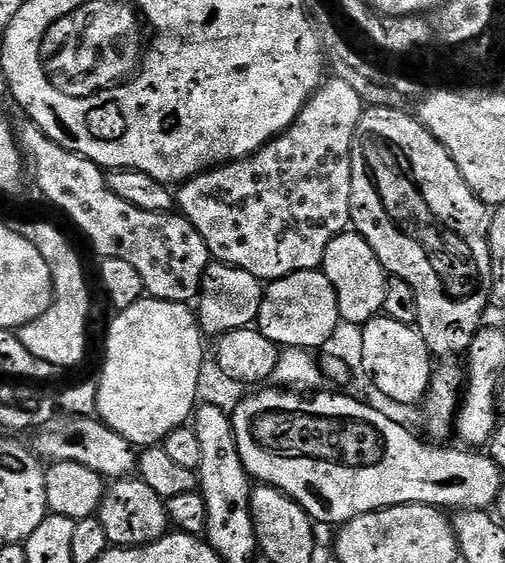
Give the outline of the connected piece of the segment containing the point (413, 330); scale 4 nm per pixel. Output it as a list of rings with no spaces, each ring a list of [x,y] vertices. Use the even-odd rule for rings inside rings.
[[[379,314],[361,325],[360,332],[362,332],[362,364],[370,375],[369,383],[377,386],[381,393],[395,399],[396,402],[414,406],[425,401],[435,365],[430,364],[432,354],[424,338],[418,333],[417,327],[396,322],[385,314]]]

